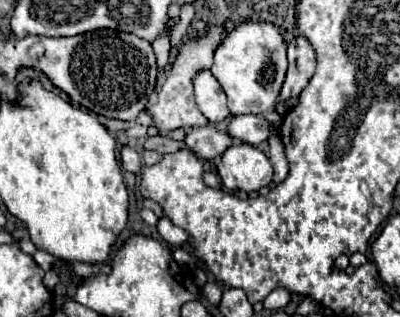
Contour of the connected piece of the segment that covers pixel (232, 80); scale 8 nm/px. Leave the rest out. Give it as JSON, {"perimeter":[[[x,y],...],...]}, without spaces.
{"perimeter":[[[241,24],[231,30],[223,44],[215,50],[215,64],[211,74],[221,84],[229,100],[229,110],[237,114],[267,114],[275,108],[285,70],[287,70],[287,44],[273,24]]]}

